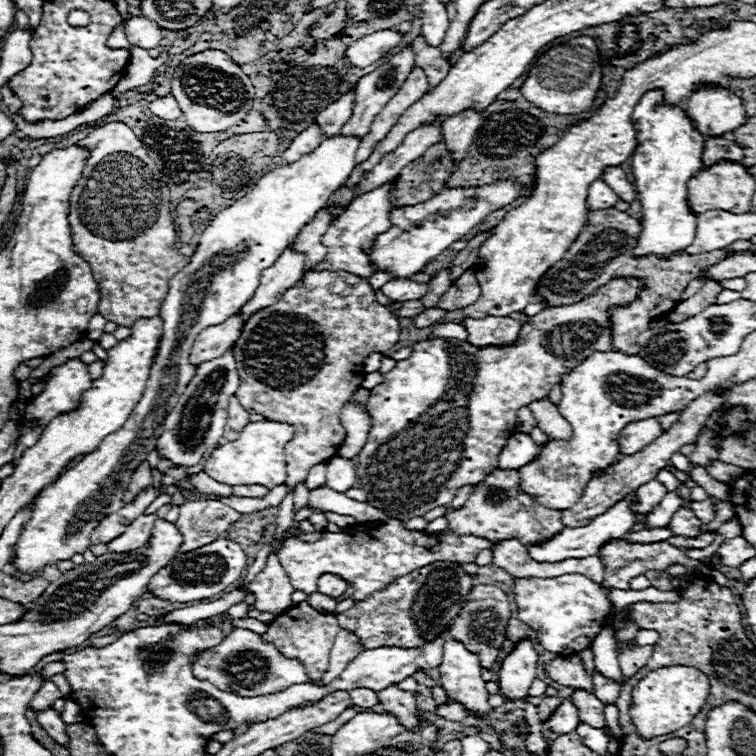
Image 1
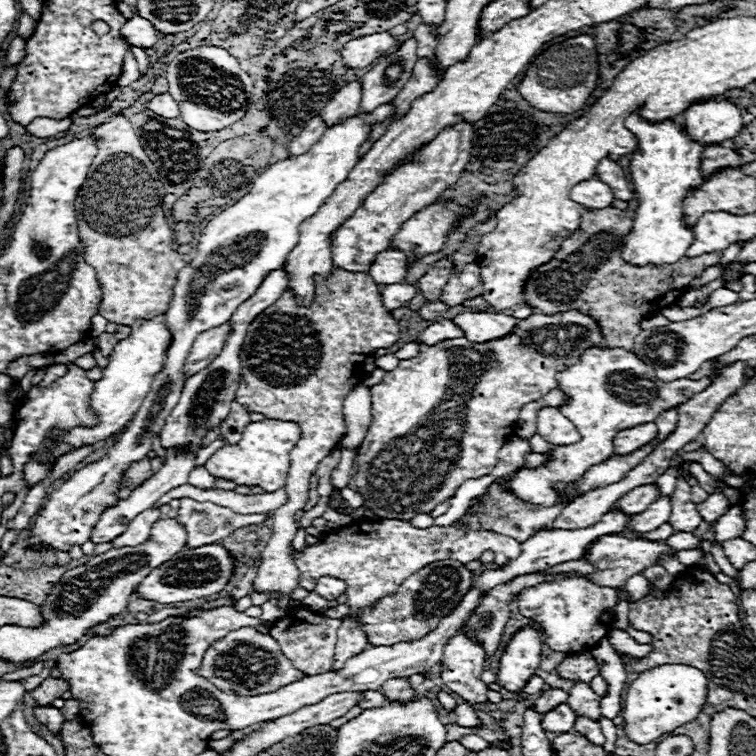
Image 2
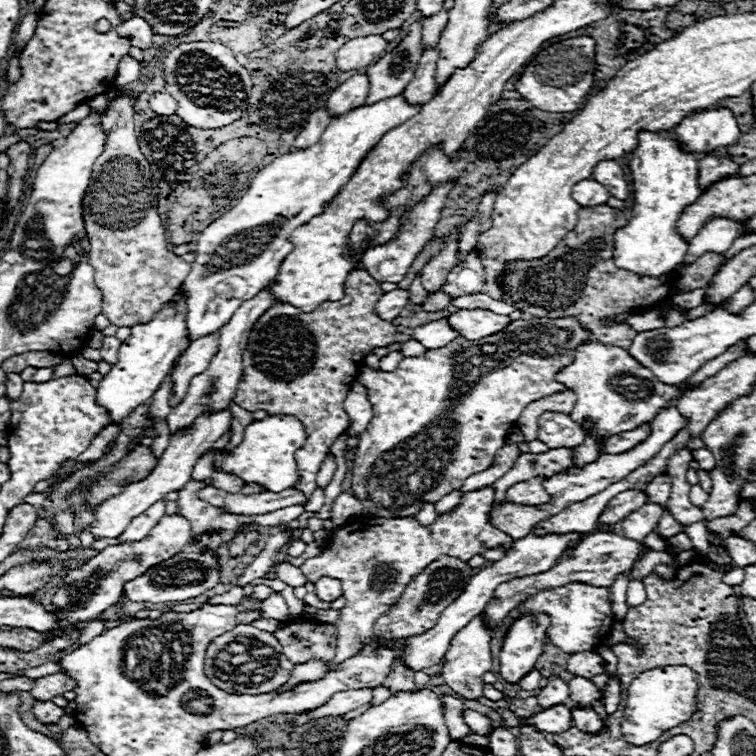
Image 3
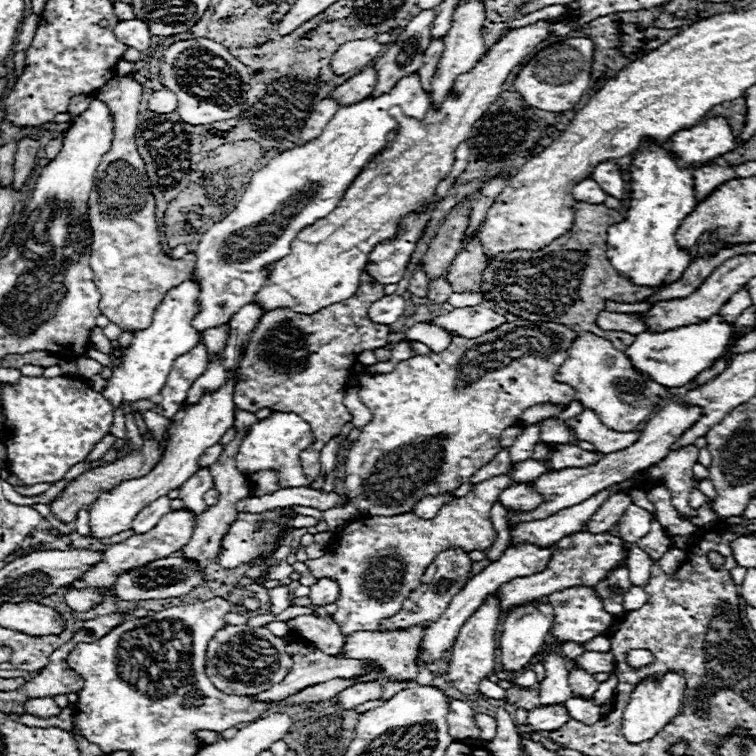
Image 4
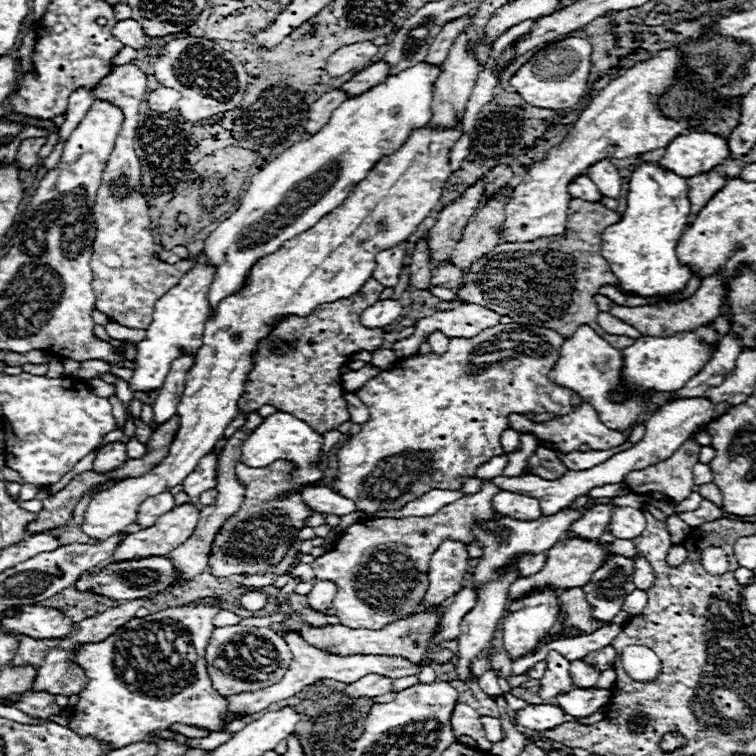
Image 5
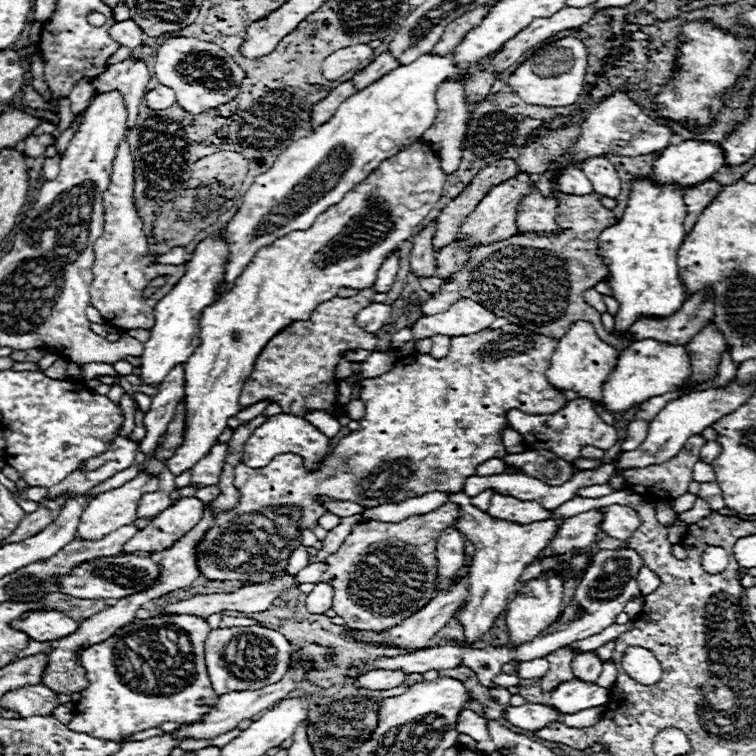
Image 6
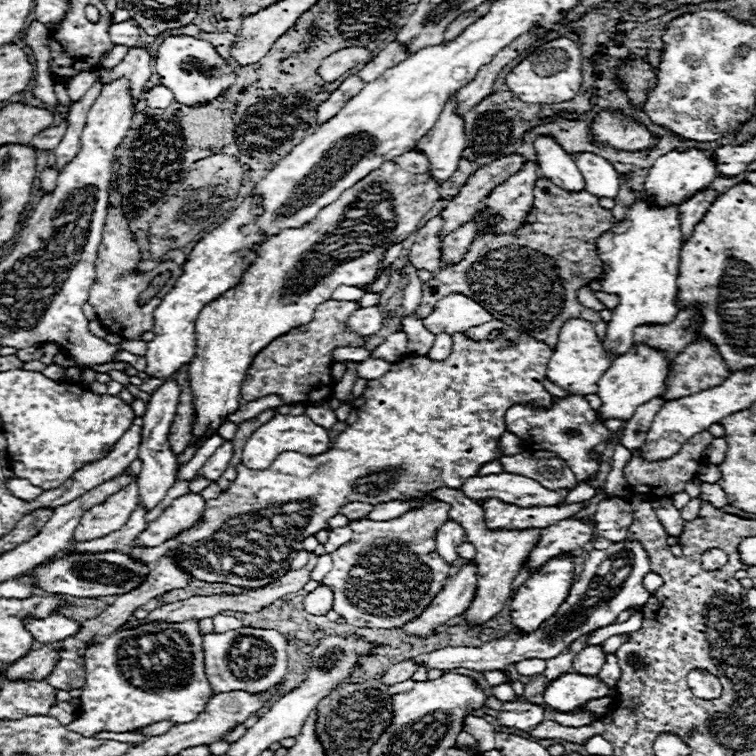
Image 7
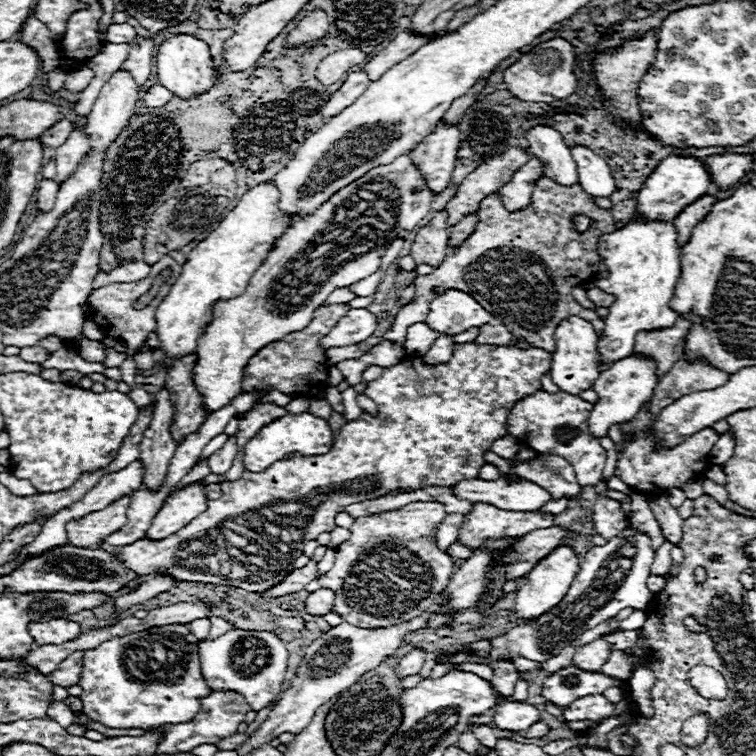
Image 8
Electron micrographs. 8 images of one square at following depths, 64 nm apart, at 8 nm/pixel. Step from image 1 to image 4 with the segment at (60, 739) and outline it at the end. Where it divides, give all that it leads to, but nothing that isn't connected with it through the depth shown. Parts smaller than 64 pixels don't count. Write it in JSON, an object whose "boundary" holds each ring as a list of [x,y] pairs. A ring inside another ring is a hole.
{"boundary":[[[44,696],[44,698],[28,698],[24,702],[24,708],[28,714],[38,716],[38,718],[52,718],[60,714],[60,706],[56,706],[52,696]]]}

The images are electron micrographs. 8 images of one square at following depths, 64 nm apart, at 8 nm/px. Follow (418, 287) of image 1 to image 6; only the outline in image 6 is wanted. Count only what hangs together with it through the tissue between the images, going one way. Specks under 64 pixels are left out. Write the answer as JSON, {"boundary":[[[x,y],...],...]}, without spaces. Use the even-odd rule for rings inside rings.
{"boundary":[[[370,304],[366,306],[366,310],[358,312],[356,322],[366,332],[378,332],[386,324],[386,320],[392,316],[392,310],[394,308],[388,304]]]}

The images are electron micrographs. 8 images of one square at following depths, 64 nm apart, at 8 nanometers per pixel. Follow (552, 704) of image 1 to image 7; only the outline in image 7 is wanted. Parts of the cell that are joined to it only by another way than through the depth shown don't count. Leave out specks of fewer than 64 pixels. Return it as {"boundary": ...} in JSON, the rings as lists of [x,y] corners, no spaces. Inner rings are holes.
{"boundary":[[[584,634],[584,638],[574,640],[566,650],[562,650],[562,654],[546,660],[544,676],[546,676],[548,682],[552,682],[554,678],[558,678],[560,674],[570,672],[570,668],[572,668],[572,658],[578,654],[578,650],[582,650],[582,648],[588,644],[588,638],[590,638],[590,634]]]}

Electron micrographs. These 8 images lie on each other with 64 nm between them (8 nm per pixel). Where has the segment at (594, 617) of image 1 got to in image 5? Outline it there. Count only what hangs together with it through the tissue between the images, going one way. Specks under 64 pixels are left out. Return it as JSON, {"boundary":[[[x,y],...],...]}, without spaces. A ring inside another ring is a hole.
{"boundary":[[[570,588],[570,590],[562,592],[558,600],[560,600],[560,606],[564,606],[564,612],[566,612],[564,630],[570,630],[572,626],[584,630],[586,634],[592,634],[596,630],[596,624],[592,622],[590,606],[586,604],[584,592],[580,588]]]}

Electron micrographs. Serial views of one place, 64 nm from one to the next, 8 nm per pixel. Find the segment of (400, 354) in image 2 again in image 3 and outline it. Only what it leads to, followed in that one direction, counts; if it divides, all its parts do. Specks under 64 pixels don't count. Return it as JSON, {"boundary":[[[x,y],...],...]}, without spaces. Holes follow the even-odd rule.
{"boundary":[[[408,340],[402,344],[402,354],[404,356],[422,356],[426,352],[426,348],[418,342],[418,340]]]}

